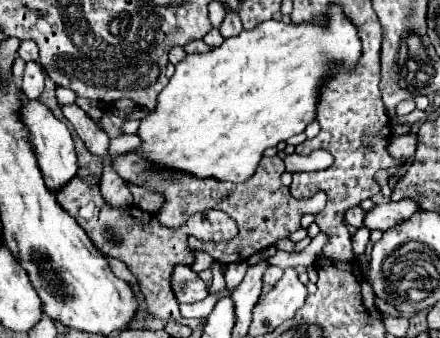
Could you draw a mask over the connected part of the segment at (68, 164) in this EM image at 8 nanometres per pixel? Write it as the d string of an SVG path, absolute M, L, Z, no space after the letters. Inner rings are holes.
M24 100L22 122L26 124L26 128L30 132L30 142L34 146L36 156L38 156L38 166L40 166L40 170L44 174L46 186L48 186L50 192L56 194L58 190L62 190L76 176L76 170L78 170L70 130L66 128L64 122L54 118L54 114L48 108L44 108L44 104L40 104L38 100Z

